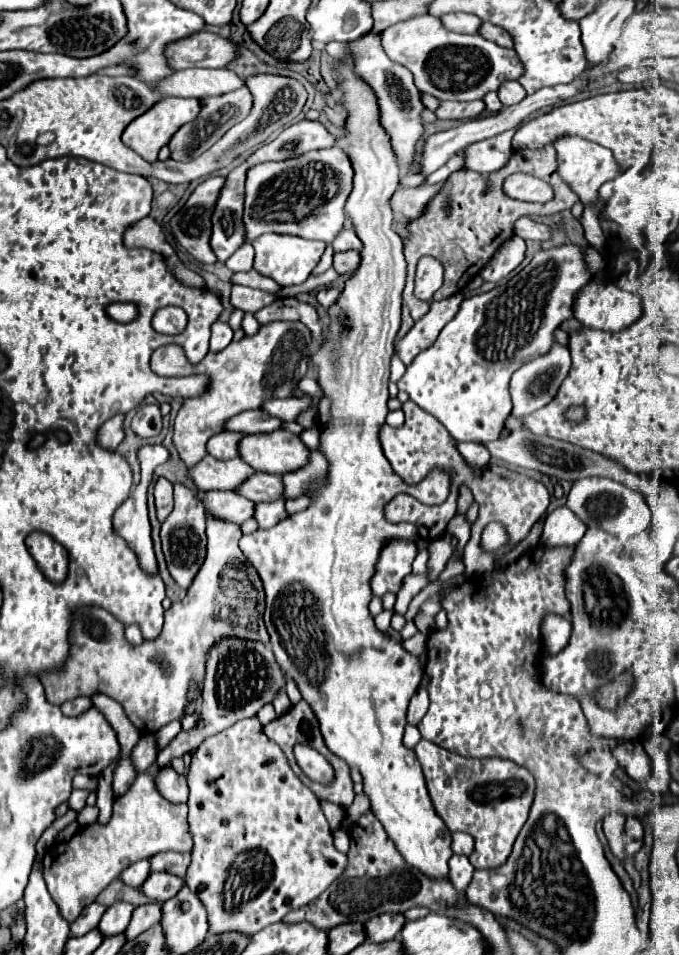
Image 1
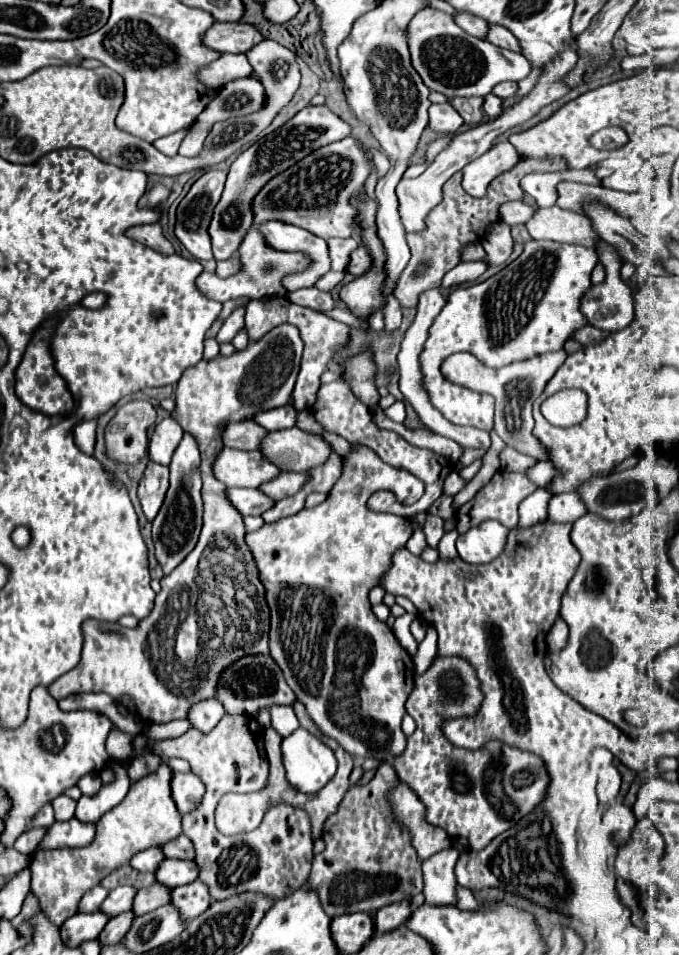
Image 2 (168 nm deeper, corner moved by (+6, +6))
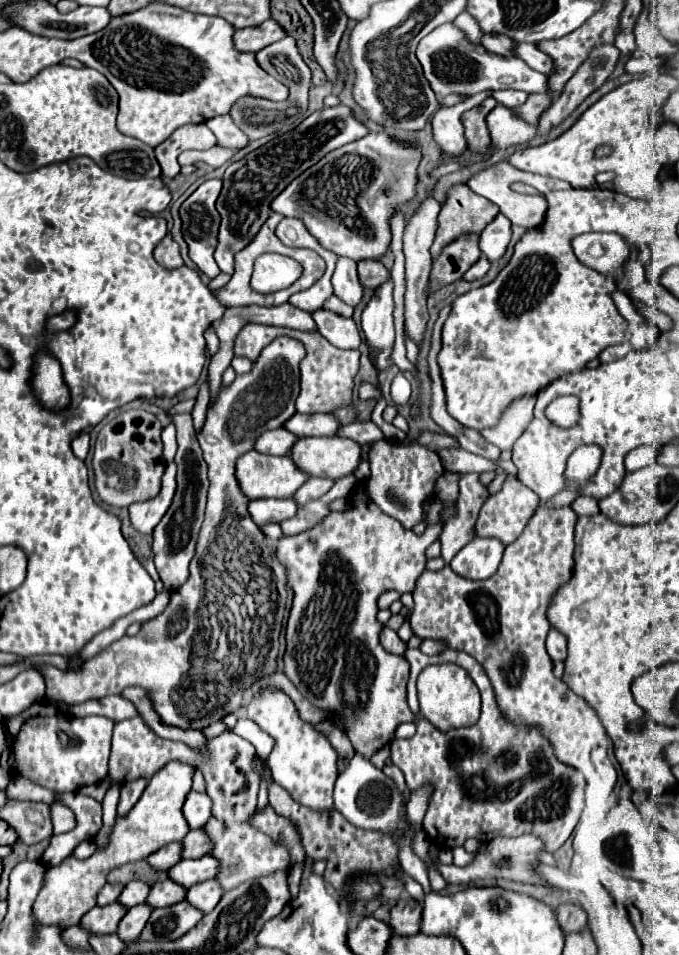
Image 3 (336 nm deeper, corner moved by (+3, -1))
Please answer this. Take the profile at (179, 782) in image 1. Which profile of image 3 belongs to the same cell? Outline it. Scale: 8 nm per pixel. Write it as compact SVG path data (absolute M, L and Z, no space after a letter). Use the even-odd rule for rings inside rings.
M192 790L184 802L184 816L190 828L202 828L212 816L212 800L208 798L208 794Z

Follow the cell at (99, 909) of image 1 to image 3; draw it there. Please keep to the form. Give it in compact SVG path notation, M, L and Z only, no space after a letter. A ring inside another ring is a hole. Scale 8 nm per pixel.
M106 884L100 892L98 892L98 904L100 906L104 906L104 904L112 904L112 902L116 902L118 900L118 896L120 896L120 892L122 892L122 884Z

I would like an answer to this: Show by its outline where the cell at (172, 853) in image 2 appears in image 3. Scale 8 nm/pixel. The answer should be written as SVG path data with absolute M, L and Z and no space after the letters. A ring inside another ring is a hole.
M202 828L190 830L188 836L182 840L182 844L184 844L184 858L198 858L212 850L212 840L206 836Z

